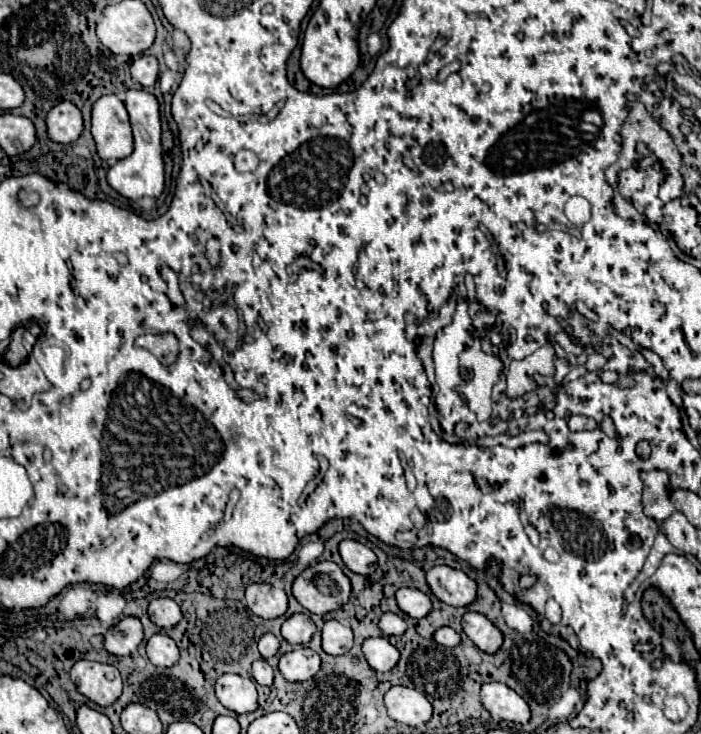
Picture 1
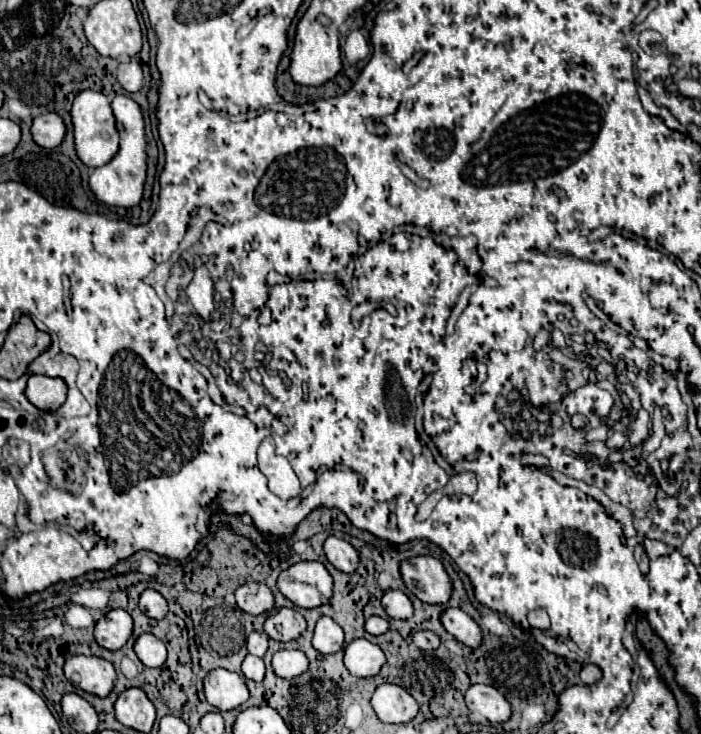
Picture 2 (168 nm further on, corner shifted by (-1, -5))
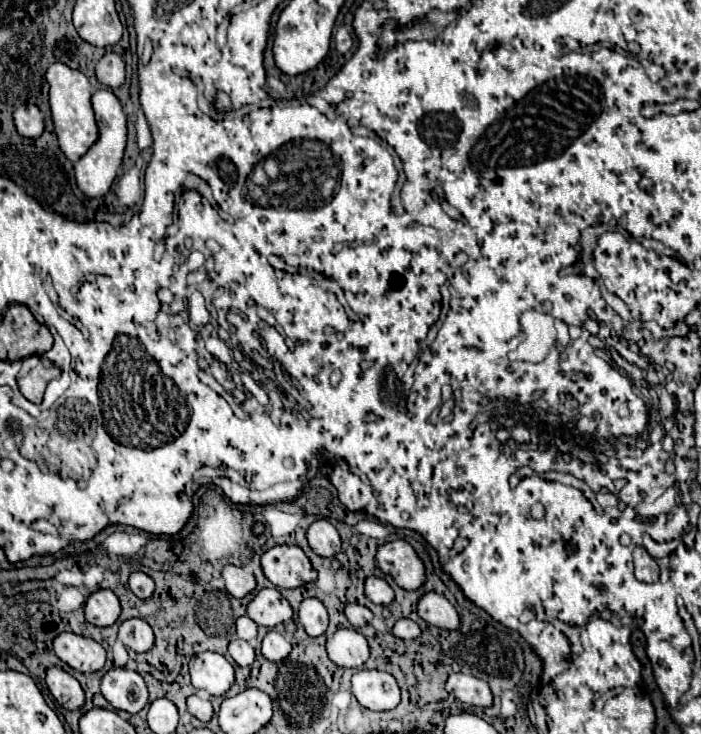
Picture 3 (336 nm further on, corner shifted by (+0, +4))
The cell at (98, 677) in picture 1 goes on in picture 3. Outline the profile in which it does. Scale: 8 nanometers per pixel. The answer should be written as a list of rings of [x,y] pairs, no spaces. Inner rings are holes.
[[[61,633],[53,641],[53,649],[63,663],[85,675],[103,669],[107,659],[105,649],[97,641],[75,633]]]

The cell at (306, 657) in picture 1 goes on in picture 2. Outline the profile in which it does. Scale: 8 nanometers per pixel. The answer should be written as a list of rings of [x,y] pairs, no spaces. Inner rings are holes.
[[[278,650],[272,656],[272,668],[280,678],[296,678],[308,670],[308,658],[302,650]]]

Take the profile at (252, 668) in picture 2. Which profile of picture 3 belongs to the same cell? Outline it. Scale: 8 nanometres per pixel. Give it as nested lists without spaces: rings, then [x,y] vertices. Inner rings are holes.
[[[235,639],[235,641],[229,643],[229,655],[241,667],[249,667],[255,661],[255,649],[247,641],[243,641],[243,639]]]

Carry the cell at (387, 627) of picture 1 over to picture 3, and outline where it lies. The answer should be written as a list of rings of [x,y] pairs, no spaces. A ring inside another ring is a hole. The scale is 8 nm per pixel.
[[[347,605],[345,607],[345,615],[351,621],[353,627],[365,627],[373,621],[373,613],[371,609],[363,607],[363,605]]]

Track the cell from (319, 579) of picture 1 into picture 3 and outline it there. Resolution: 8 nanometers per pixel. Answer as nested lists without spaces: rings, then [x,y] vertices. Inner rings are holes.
[[[277,545],[263,553],[261,567],[265,577],[279,589],[297,589],[317,581],[309,557],[297,545]]]

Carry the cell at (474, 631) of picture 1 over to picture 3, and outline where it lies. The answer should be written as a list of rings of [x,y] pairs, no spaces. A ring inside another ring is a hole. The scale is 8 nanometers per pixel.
[[[425,593],[417,603],[417,611],[421,619],[425,619],[429,625],[435,625],[447,631],[455,631],[461,627],[461,617],[445,595]]]

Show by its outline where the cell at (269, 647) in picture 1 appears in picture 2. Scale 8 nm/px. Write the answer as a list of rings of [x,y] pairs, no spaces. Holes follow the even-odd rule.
[[[252,632],[246,638],[246,648],[248,648],[250,654],[262,658],[266,654],[266,650],[268,650],[268,636],[264,632]]]

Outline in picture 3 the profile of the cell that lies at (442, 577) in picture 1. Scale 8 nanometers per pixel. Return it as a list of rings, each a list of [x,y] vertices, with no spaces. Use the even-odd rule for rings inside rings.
[[[391,541],[391,543],[379,545],[377,547],[377,563],[379,563],[379,569],[383,573],[391,575],[395,579],[395,583],[403,589],[415,591],[425,583],[425,565],[419,559],[419,553],[407,541]]]

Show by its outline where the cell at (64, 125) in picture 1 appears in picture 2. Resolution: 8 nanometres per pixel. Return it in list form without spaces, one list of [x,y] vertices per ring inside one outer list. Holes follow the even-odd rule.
[[[48,112],[48,114],[40,114],[32,120],[30,132],[32,132],[32,140],[38,146],[56,148],[64,140],[66,126],[64,126],[62,118],[56,112]]]

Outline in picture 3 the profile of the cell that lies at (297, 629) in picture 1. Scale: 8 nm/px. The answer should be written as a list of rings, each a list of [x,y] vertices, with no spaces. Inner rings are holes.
[[[263,589],[249,603],[247,615],[263,627],[273,629],[279,623],[285,623],[293,617],[293,609],[289,601],[277,589]]]

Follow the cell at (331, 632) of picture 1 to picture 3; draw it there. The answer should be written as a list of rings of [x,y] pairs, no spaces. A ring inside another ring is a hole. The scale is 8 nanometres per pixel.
[[[305,599],[299,607],[299,619],[311,637],[325,635],[329,627],[329,613],[319,599]]]

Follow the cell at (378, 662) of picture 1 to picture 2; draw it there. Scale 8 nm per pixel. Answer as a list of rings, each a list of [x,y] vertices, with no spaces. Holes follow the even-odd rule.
[[[366,638],[352,640],[344,646],[344,666],[352,676],[376,676],[386,664],[386,656],[380,646],[372,644]]]

